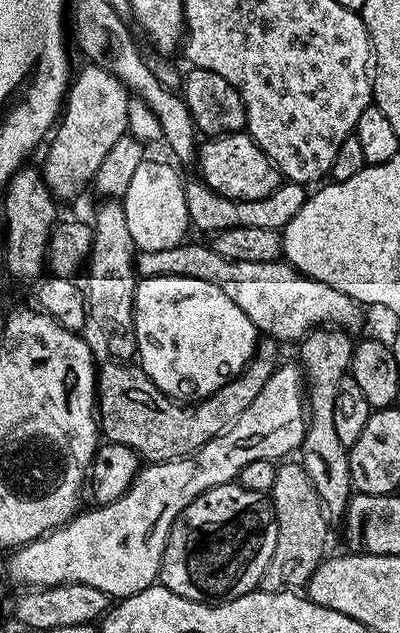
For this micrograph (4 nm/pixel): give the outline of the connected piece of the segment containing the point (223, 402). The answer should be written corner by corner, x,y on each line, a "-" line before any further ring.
264,341
257,346
256,354
244,366
244,372
218,389
209,399
181,405
171,399
135,362
108,361
98,371
96,390
98,392
98,426
103,438
109,443
126,445
134,449
141,460
154,463
169,463
172,459
182,459
192,455
202,445
218,437
232,422
254,402
254,397
262,393
262,385
270,381
276,372
277,344

